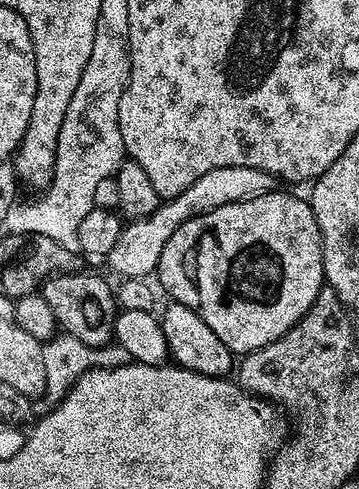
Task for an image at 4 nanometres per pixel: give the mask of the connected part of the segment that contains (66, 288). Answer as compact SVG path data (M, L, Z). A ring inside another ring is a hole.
M88 271L80 273L62 273L50 277L44 282L41 294L51 307L52 314L57 319L60 330L87 346L104 348L109 341L112 342L113 323L116 318L117 304L111 285L97 275Z

